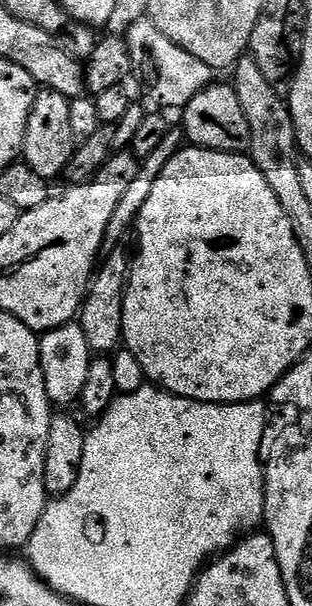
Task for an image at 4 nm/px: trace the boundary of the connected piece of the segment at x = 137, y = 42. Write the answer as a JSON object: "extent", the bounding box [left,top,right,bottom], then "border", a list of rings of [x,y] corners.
{"extent":[125,19,213,110],"border":[[[141,19],[129,26],[125,35],[129,46],[129,56],[131,58],[131,71],[134,79],[141,85],[142,91],[147,92],[160,104],[160,109],[175,108],[181,110],[201,90],[205,90],[207,85],[212,83],[213,69],[205,66],[201,58],[193,58],[189,50],[177,46],[157,26],[149,19]]]}

